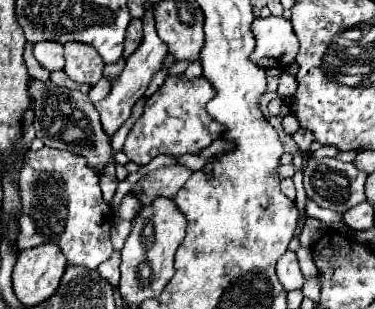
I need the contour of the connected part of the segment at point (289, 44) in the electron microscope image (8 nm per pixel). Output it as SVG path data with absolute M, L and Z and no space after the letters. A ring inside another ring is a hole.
M267 17L253 21L253 33L257 47L253 51L255 63L259 67L289 67L295 63L299 53L299 41L285 17Z

